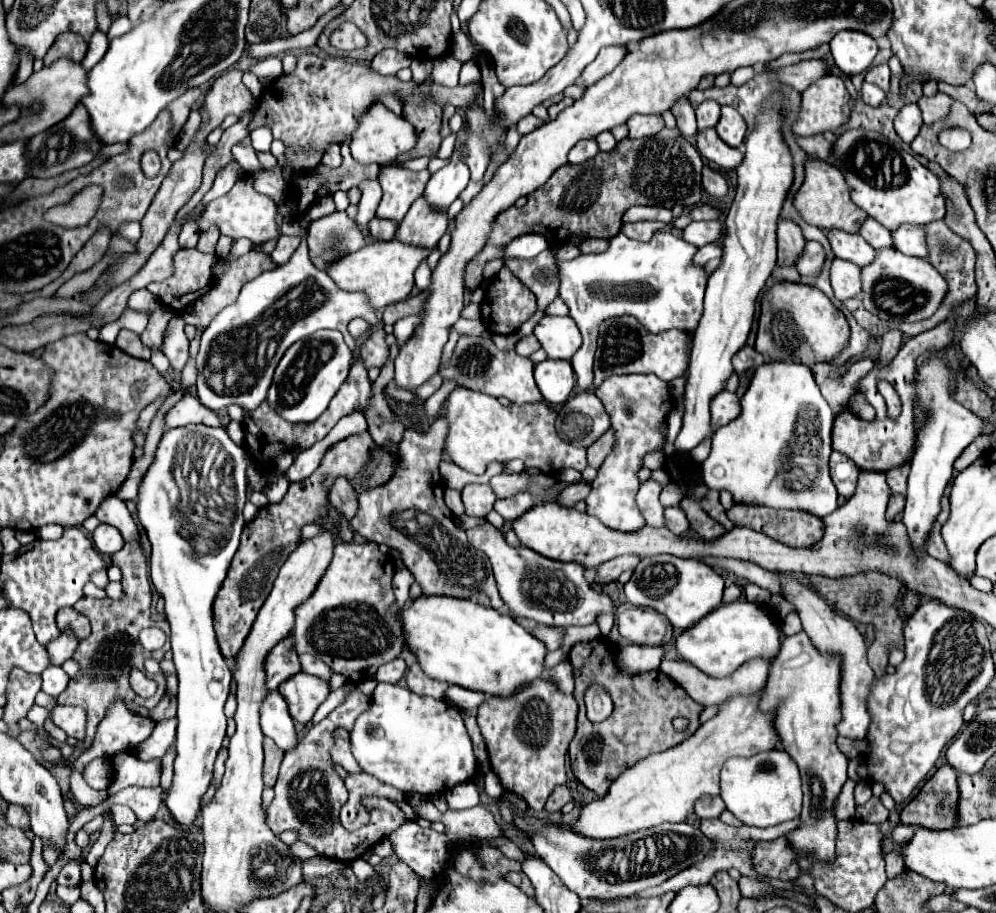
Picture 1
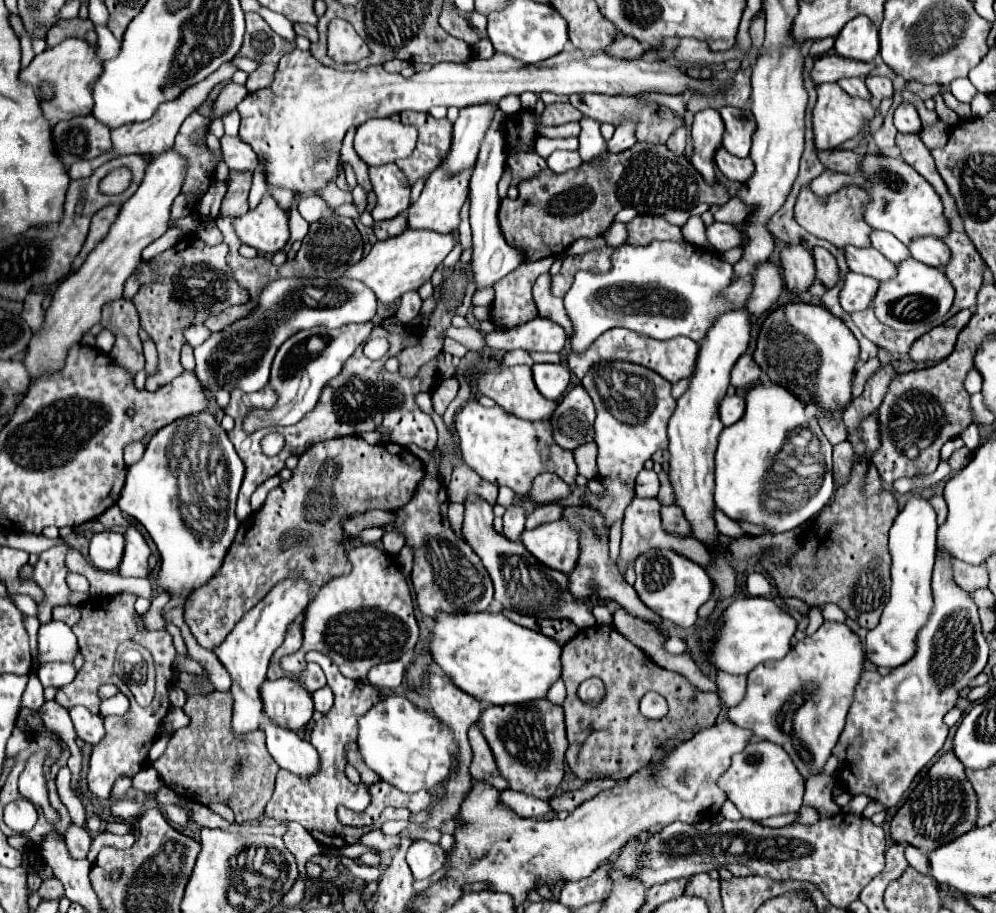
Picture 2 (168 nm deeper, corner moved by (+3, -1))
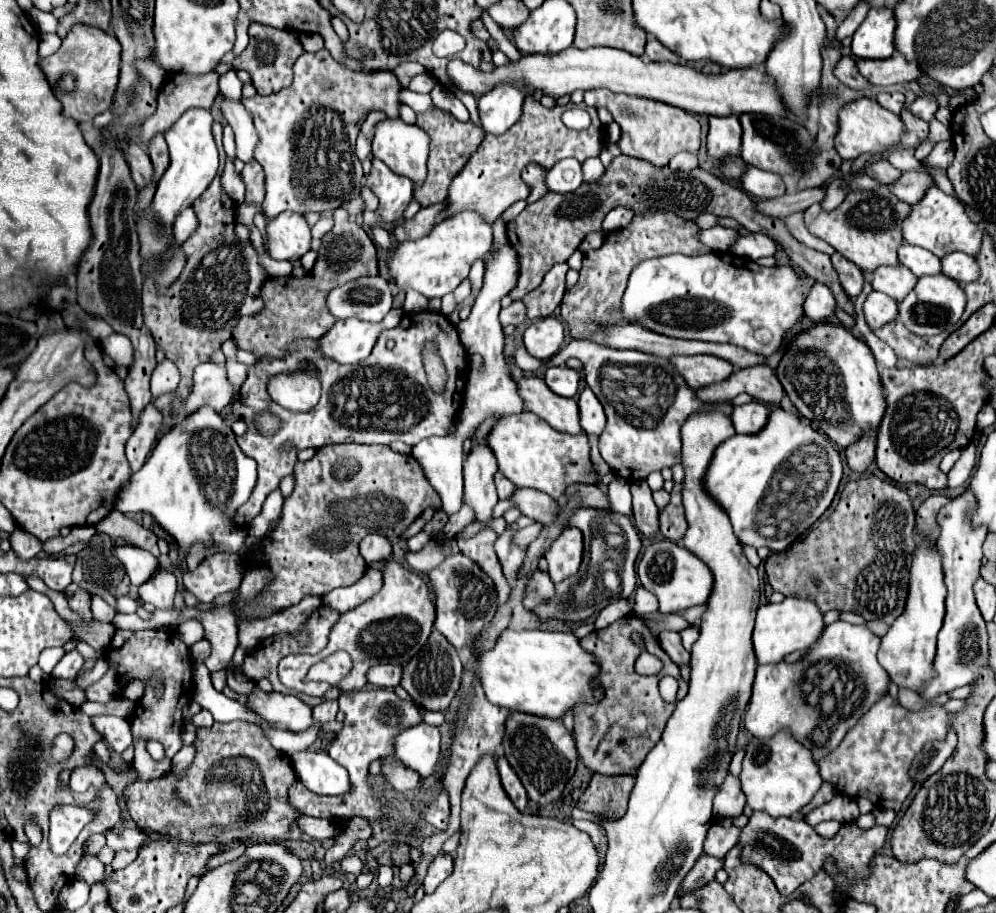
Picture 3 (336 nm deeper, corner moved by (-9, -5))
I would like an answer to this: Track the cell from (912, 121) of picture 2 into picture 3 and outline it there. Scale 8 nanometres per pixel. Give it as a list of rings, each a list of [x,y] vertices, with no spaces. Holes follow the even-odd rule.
[[[934,96],[916,98],[916,100],[914,100],[914,104],[910,106],[910,110],[912,110],[912,114],[916,114],[916,116],[920,116],[922,120],[930,122],[930,120],[934,118],[936,110],[938,110],[938,100],[936,100]]]

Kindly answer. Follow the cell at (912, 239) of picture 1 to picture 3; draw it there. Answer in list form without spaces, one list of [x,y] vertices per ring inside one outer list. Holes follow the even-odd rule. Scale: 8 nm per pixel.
[[[950,252],[942,258],[942,272],[956,280],[958,284],[966,286],[970,282],[974,282],[980,276],[978,270],[978,262],[974,256],[968,256],[964,252]]]

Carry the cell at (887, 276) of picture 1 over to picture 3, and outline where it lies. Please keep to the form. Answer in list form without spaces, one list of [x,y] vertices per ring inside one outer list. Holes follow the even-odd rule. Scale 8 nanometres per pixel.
[[[944,274],[922,276],[914,286],[914,290],[898,304],[898,320],[918,336],[952,332],[960,316],[964,314],[964,308],[966,308],[966,294],[958,286],[958,282],[952,282],[952,278]]]

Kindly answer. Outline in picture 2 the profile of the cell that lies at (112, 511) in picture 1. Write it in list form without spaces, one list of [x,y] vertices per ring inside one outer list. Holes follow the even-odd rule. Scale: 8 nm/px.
[[[124,526],[124,558],[120,562],[118,572],[122,576],[150,576],[148,568],[148,556],[150,548],[144,540],[144,536],[134,526]]]

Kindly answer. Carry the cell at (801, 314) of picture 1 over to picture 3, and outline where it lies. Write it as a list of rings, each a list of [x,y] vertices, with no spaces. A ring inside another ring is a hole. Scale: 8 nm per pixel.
[[[824,322],[798,334],[780,360],[776,374],[798,412],[804,418],[818,422],[820,432],[838,448],[858,442],[858,438],[864,436],[864,430],[880,426],[886,400],[874,356],[870,348],[844,326]]]

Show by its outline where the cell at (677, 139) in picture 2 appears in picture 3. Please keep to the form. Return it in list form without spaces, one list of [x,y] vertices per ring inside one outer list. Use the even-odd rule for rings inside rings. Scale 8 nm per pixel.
[[[680,152],[680,154],[676,154],[672,160],[670,160],[670,164],[668,164],[672,170],[682,170],[682,172],[690,172],[690,170],[694,170],[696,166],[698,166],[698,158],[694,156],[694,154],[690,154],[690,152]]]

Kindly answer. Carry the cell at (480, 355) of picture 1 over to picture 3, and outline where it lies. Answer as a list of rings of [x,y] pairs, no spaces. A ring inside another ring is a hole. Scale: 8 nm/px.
[[[522,378],[518,382],[518,390],[524,398],[526,410],[546,420],[552,428],[566,434],[584,432],[574,398],[560,398],[558,394],[552,394],[552,390],[540,378]]]

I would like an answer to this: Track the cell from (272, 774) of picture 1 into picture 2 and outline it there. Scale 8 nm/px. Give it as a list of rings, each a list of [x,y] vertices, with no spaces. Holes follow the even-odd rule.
[[[214,690],[204,698],[190,696],[183,710],[190,717],[190,724],[174,732],[164,754],[154,762],[154,768],[158,770],[162,782],[182,798],[200,804],[228,804],[234,810],[238,824],[262,818],[264,806],[272,798],[274,778],[280,770],[266,750],[264,732],[256,730],[242,740],[236,740],[232,736],[230,692]]]

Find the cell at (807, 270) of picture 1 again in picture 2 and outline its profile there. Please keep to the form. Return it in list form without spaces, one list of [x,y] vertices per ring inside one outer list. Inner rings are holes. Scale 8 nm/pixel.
[[[816,246],[812,250],[812,256],[814,256],[814,264],[816,264],[816,278],[826,288],[832,288],[838,282],[838,266],[836,266],[834,256],[826,248],[820,248],[820,246]]]

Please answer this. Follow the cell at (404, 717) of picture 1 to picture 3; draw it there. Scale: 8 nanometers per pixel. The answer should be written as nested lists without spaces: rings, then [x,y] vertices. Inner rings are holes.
[[[418,724],[414,728],[402,730],[394,740],[396,760],[404,762],[408,768],[416,770],[422,778],[436,772],[440,760],[440,732],[436,726]]]

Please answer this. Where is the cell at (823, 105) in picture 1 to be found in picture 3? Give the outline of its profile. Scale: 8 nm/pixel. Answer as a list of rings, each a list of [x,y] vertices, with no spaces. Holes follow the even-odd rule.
[[[860,98],[856,102],[846,104],[840,110],[840,130],[834,142],[842,160],[856,160],[862,154],[886,156],[890,150],[900,146],[902,138],[904,138],[904,122],[900,120],[900,116],[882,108],[876,100]]]

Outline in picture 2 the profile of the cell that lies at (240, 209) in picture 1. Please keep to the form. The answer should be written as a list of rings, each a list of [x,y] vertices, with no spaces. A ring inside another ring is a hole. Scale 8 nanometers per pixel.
[[[266,194],[256,208],[248,210],[248,214],[234,218],[234,232],[242,244],[264,254],[282,250],[290,238],[288,218],[270,194]]]

